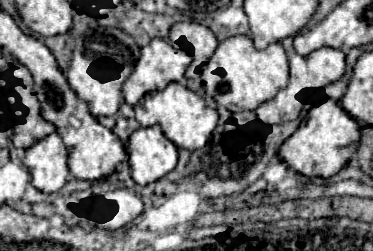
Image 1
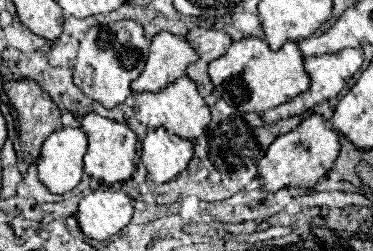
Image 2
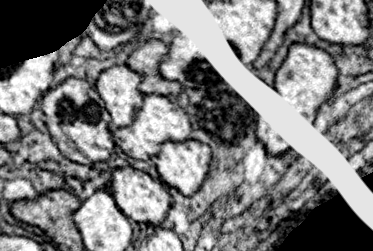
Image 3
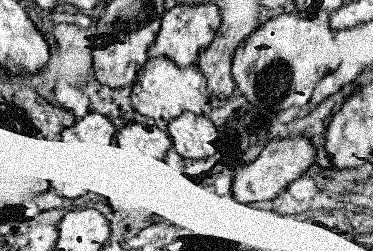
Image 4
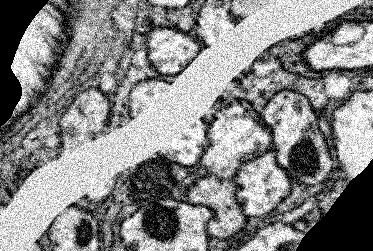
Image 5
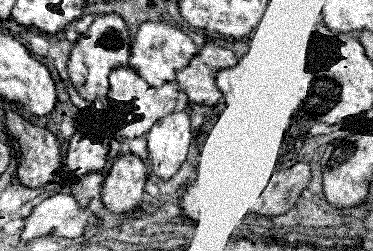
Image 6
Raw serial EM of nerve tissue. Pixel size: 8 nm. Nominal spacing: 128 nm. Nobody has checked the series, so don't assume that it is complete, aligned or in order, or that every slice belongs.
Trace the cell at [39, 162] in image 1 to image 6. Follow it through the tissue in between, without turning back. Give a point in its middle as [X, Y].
[85, 154]

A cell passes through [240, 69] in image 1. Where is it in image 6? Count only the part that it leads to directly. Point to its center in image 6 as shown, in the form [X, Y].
[336, 85]

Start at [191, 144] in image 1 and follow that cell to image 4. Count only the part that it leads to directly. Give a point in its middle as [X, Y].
[162, 93]

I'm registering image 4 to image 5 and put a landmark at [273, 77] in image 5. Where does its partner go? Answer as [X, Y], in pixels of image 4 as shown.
[95, 93]

